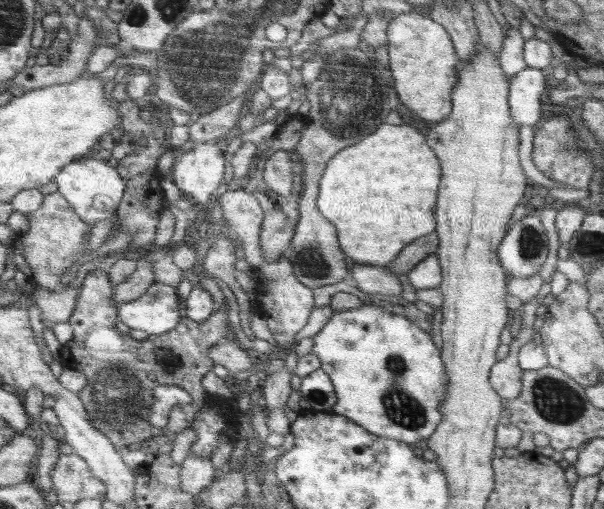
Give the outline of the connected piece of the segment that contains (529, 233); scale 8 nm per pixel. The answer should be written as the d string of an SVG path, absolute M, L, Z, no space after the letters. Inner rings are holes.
M538 214L524 216L510 227L498 248L501 264L512 278L528 278L540 273L548 258L548 236Z

